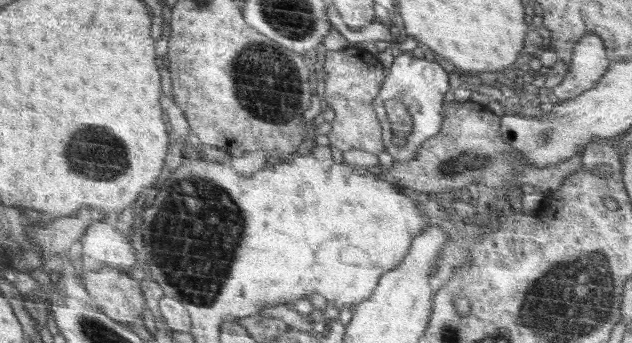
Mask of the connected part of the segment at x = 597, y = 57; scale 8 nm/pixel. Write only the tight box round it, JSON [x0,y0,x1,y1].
[552,33,611,102]

